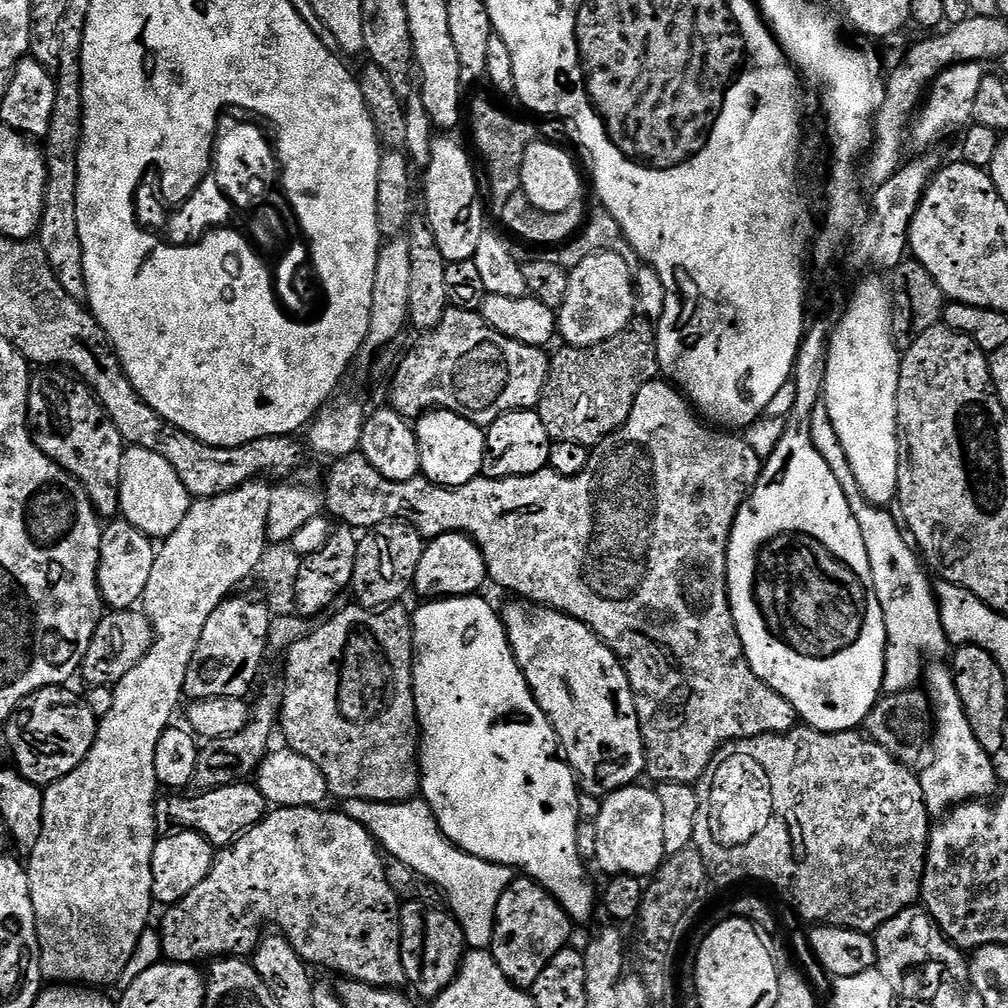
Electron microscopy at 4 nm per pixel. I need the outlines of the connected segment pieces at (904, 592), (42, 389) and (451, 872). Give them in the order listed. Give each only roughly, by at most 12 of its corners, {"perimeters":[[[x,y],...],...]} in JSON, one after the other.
{"perimeters":[[[822,402],[810,434],[834,470],[887,618],[884,692],[947,653],[933,581],[901,521],[862,494]],[[32,376],[32,440],[86,490],[120,510],[126,445],[79,376]],[[423,798],[346,811],[491,947],[513,869],[450,843]]]}

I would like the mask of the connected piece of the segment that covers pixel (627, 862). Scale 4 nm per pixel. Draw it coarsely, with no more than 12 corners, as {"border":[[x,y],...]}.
{"border":[[651,787],[608,793],[594,816],[604,874],[651,877],[665,863]]}

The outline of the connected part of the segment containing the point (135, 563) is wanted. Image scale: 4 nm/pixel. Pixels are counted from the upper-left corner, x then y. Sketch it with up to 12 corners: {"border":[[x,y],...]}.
{"border":[[116,518],[100,534],[98,586],[112,610],[143,601],[157,545]]}

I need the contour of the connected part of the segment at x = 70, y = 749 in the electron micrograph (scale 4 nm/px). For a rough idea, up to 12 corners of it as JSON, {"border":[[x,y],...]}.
{"border":[[71,687],[12,711],[14,767],[47,786],[77,768],[98,718]]}

